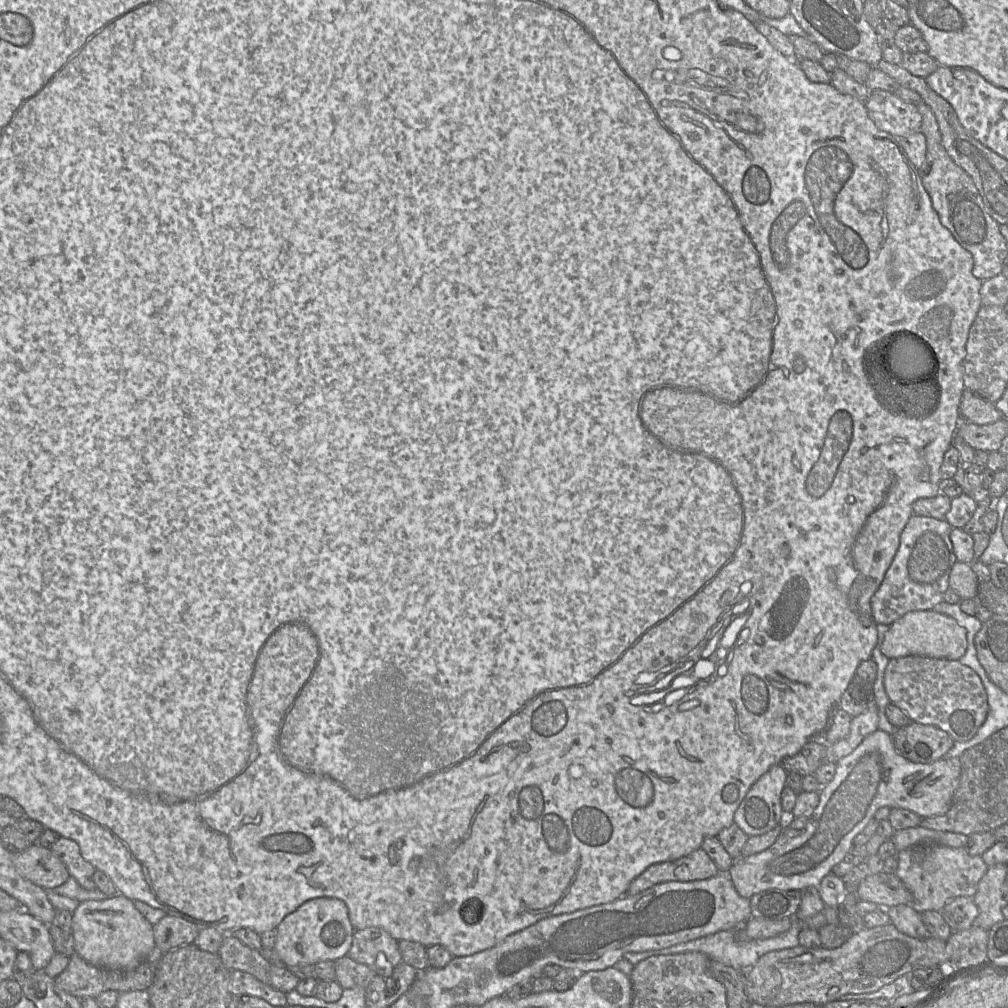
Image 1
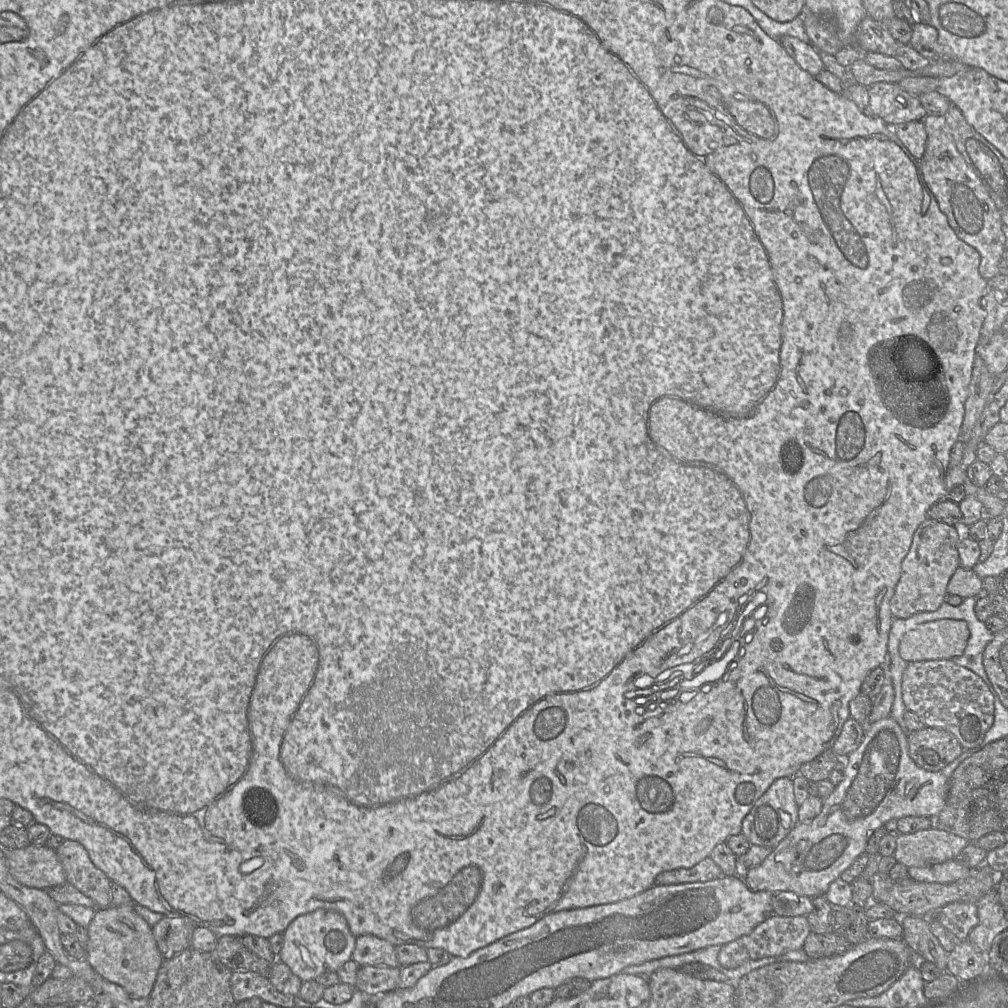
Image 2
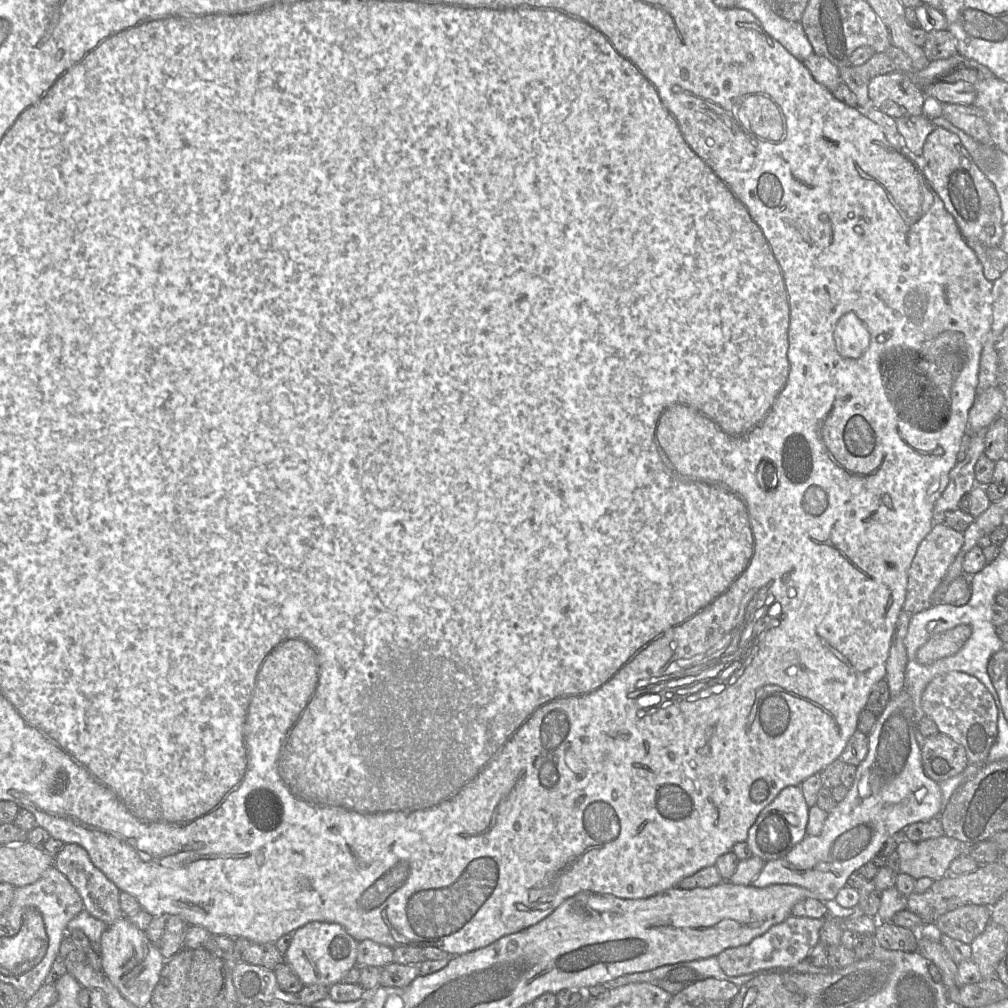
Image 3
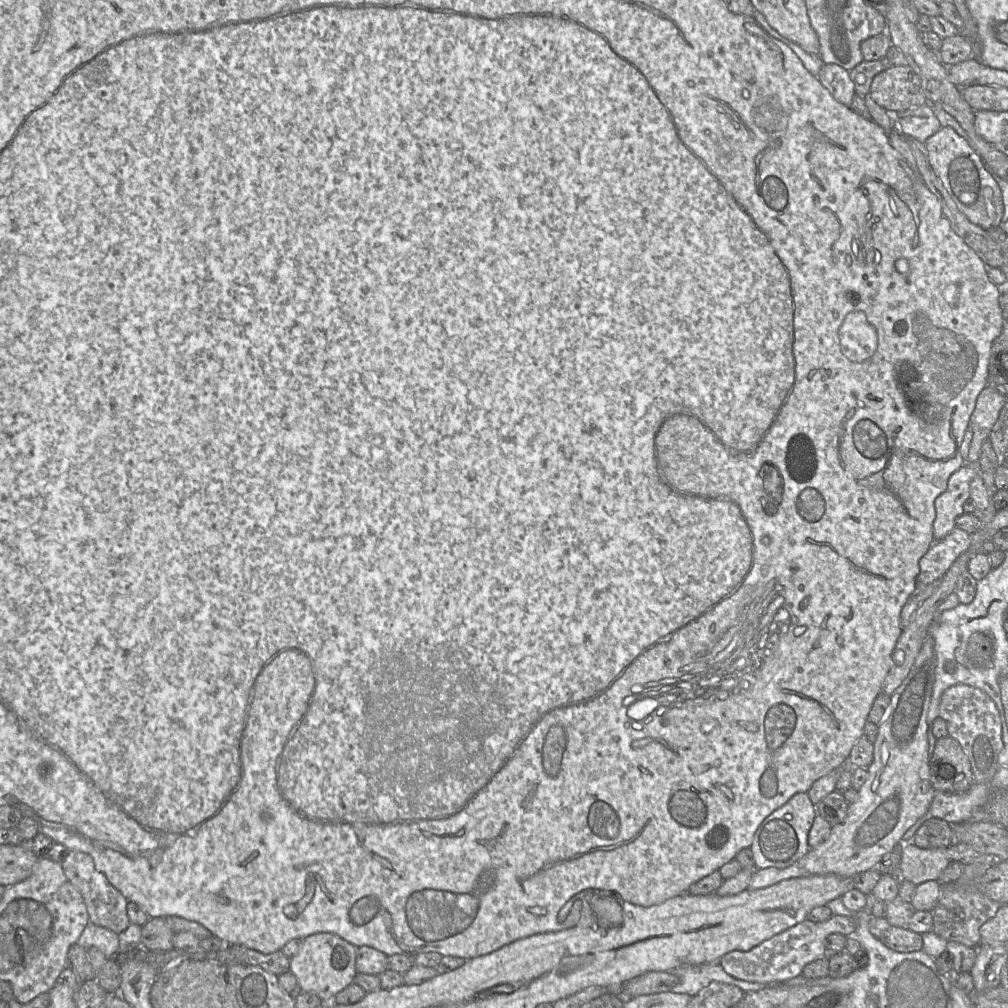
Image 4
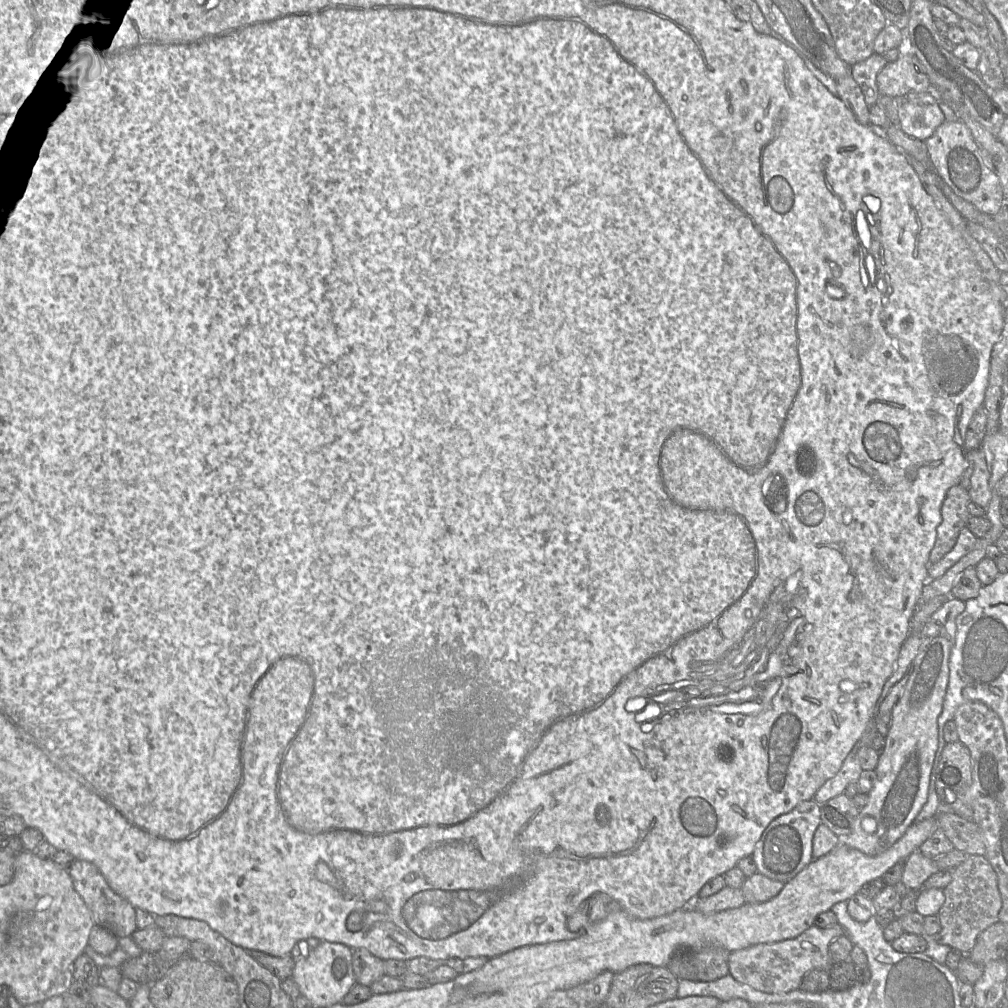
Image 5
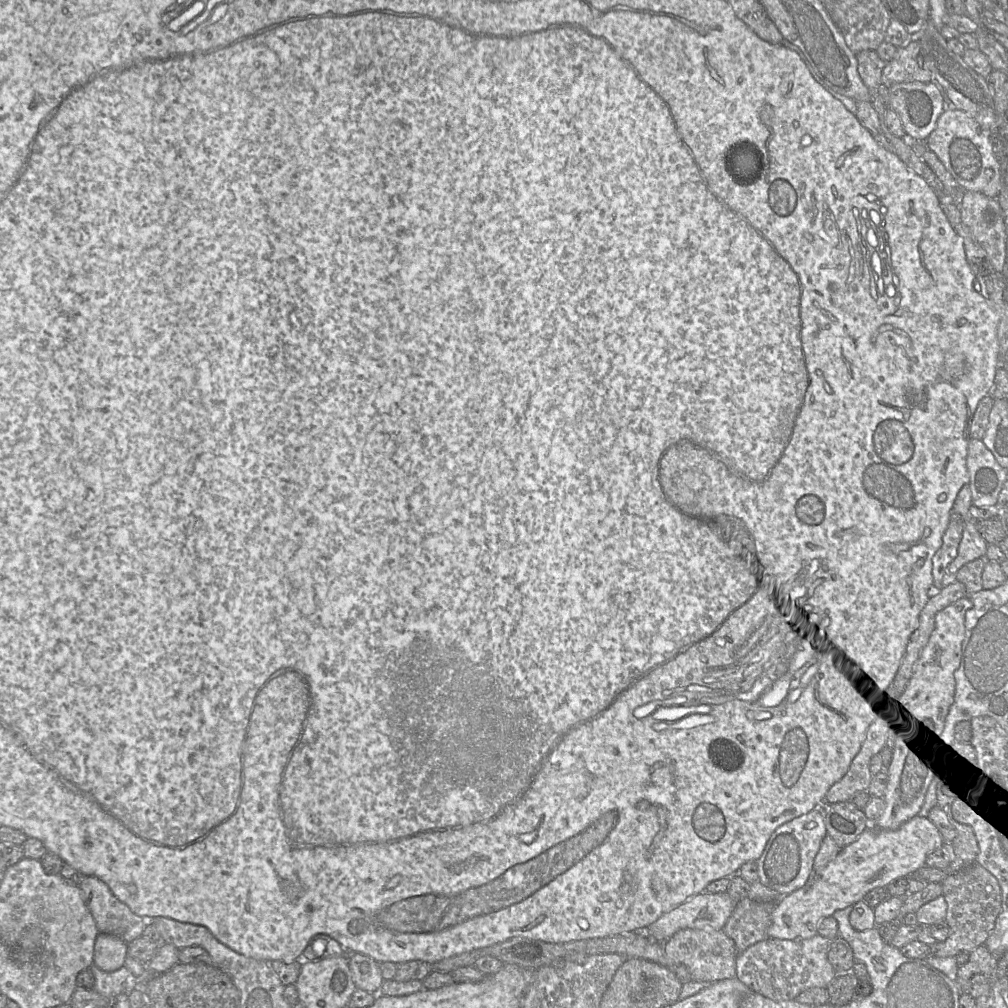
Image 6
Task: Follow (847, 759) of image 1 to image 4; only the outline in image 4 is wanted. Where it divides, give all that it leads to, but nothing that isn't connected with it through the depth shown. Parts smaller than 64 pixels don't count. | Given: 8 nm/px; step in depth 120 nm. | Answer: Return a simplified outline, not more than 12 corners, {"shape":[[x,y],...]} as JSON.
{"shape":[[928,635],[829,837],[749,889],[873,869],[928,812]]}

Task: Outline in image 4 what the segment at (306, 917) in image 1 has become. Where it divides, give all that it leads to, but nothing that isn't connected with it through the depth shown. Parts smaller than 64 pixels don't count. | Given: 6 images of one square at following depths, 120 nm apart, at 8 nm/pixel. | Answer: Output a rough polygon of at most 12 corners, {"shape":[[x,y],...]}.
{"shape":[[334,933],[290,957],[302,991],[332,1002],[354,983],[357,947]]}

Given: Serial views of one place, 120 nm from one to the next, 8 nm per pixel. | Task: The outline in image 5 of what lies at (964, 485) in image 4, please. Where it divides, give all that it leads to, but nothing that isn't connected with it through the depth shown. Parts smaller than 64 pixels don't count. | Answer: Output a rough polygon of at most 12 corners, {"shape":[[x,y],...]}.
{"shape":[[968,490],[947,491],[928,558],[937,563],[956,544],[971,515]]}

